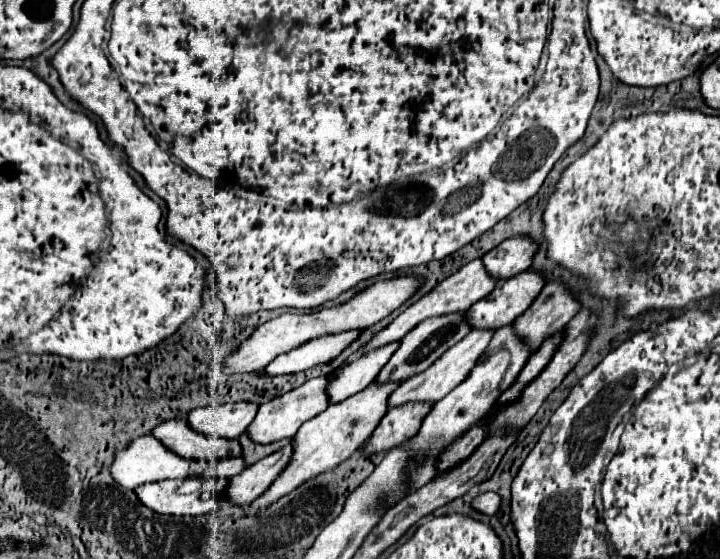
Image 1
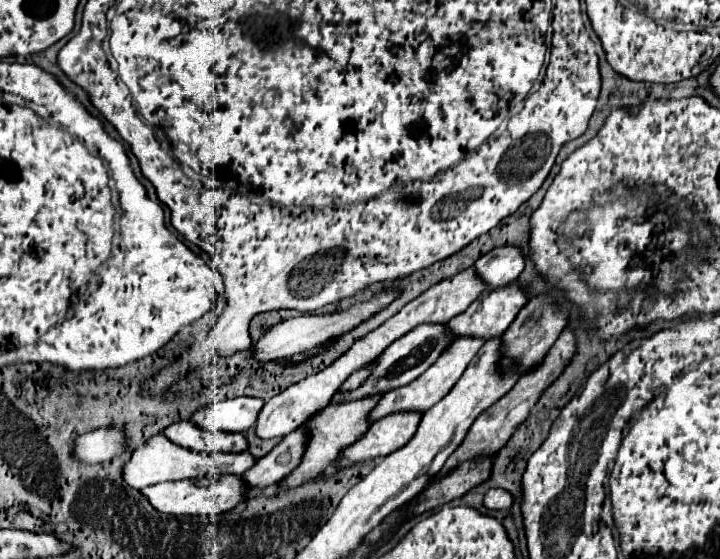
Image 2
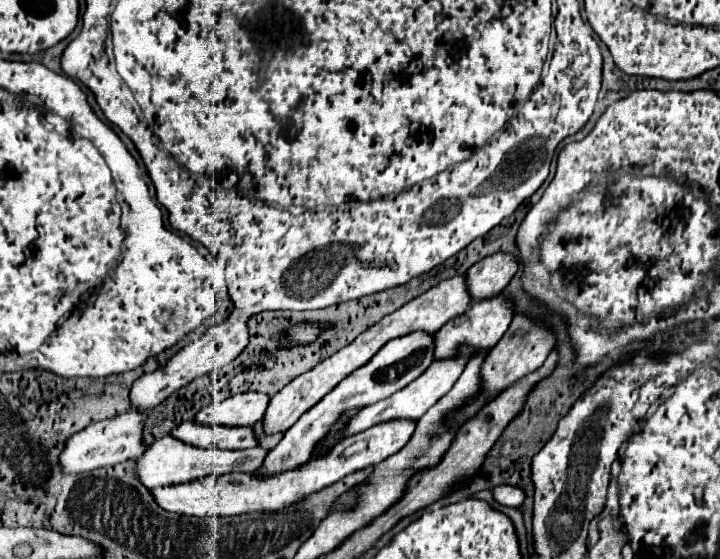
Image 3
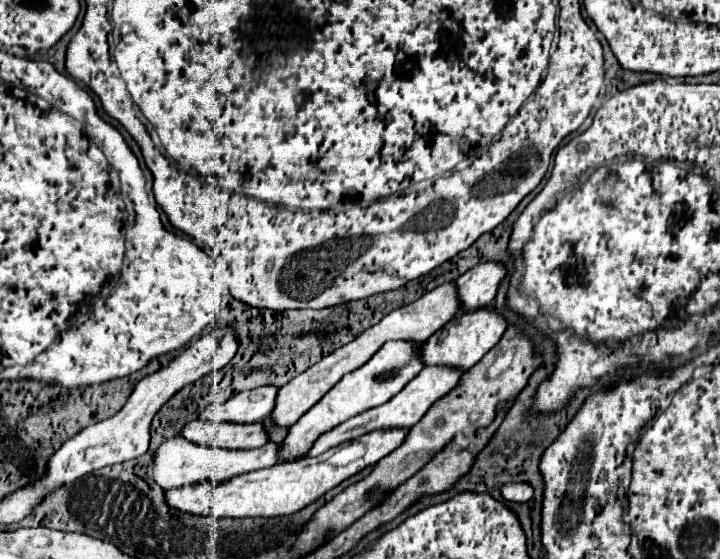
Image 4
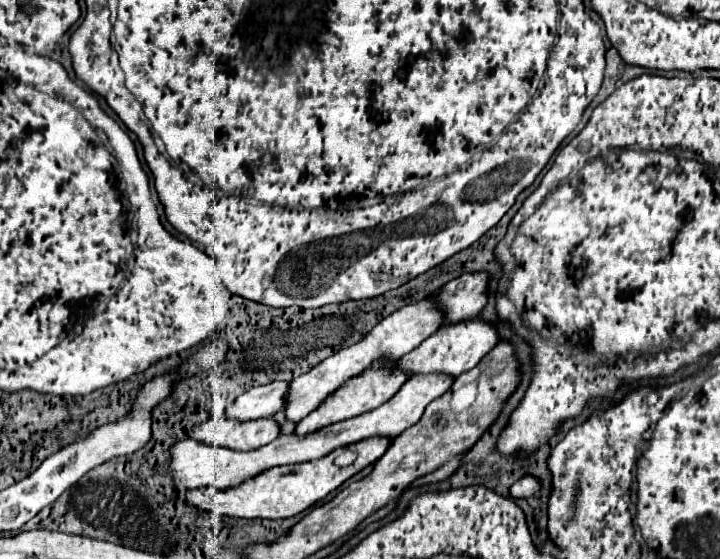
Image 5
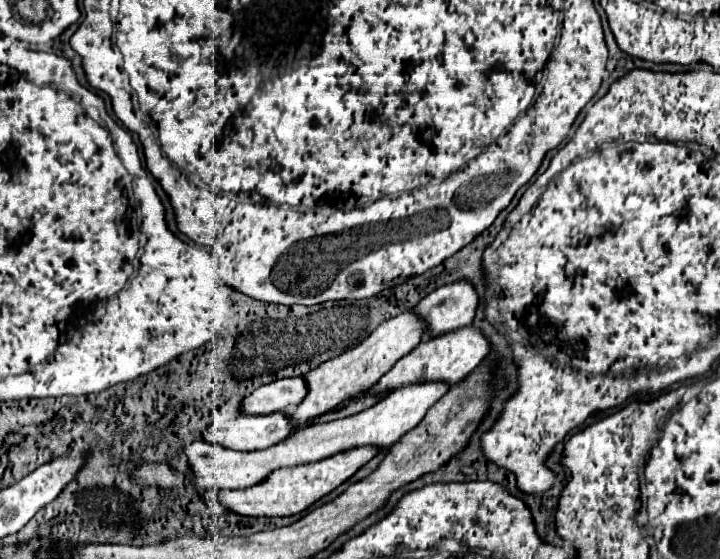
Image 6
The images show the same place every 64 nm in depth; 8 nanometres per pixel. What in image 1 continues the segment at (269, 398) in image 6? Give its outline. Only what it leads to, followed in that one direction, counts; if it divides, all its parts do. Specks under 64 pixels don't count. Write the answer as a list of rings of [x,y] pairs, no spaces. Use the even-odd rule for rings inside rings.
[[[230,402],[220,406],[196,408],[188,414],[188,424],[206,436],[238,438],[252,424],[258,412],[254,402]]]

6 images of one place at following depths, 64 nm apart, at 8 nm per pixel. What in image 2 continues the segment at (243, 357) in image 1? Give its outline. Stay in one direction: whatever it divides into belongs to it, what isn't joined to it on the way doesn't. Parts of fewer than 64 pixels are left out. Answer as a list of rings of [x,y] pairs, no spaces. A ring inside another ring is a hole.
[[[388,290],[388,292],[382,292],[378,294],[376,298],[364,302],[364,304],[358,304],[354,308],[348,308],[344,312],[334,312],[334,314],[324,314],[324,316],[318,316],[318,314],[304,314],[304,316],[298,316],[298,318],[290,318],[290,320],[284,320],[280,324],[276,324],[274,328],[270,328],[264,338],[256,344],[256,358],[258,360],[276,360],[276,358],[292,358],[294,354],[300,354],[300,352],[308,352],[312,348],[316,348],[318,344],[324,344],[326,340],[334,338],[334,336],[340,336],[352,328],[356,328],[360,322],[368,320],[372,314],[376,314],[378,310],[382,310],[384,306],[388,306],[392,300],[396,298],[396,292],[394,290]]]

